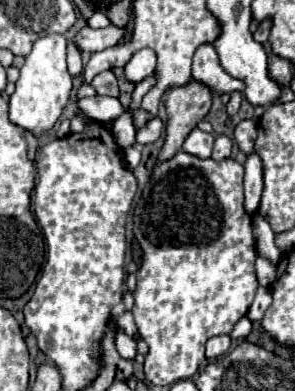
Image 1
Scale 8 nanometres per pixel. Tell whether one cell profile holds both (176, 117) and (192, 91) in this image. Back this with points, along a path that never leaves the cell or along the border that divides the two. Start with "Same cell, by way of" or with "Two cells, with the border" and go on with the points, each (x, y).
Same cell, by way of (182, 104)

